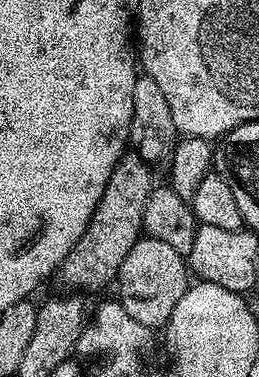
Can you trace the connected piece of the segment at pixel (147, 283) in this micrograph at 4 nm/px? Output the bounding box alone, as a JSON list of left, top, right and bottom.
[117,235,189,330]

